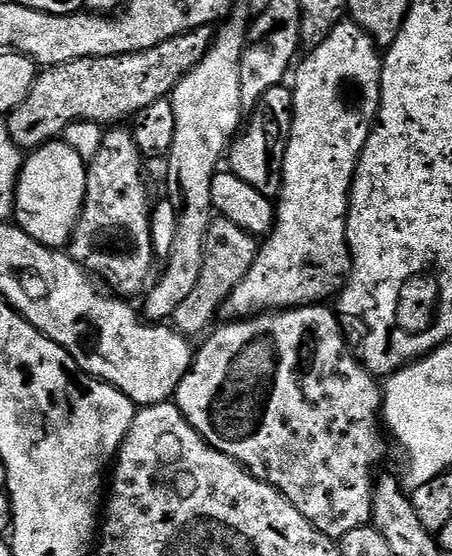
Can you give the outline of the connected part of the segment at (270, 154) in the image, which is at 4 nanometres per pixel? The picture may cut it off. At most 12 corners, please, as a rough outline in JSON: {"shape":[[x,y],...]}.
{"shape":[[291,87],[251,109],[226,153],[246,186],[279,197]]}

